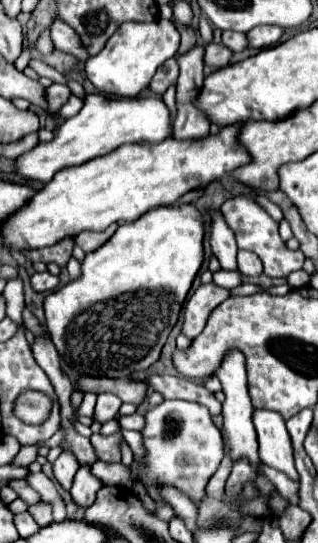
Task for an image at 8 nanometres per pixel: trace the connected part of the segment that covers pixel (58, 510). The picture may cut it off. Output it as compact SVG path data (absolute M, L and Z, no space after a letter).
M29 472L29 474L25 476L25 482L27 482L33 490L37 490L37 492L41 494L43 502L51 504L51 508L53 508L53 518L55 518L57 522L65 520L65 504L63 504L63 498L57 494L55 484L53 484L43 472L37 472L37 474L31 474L31 472Z

